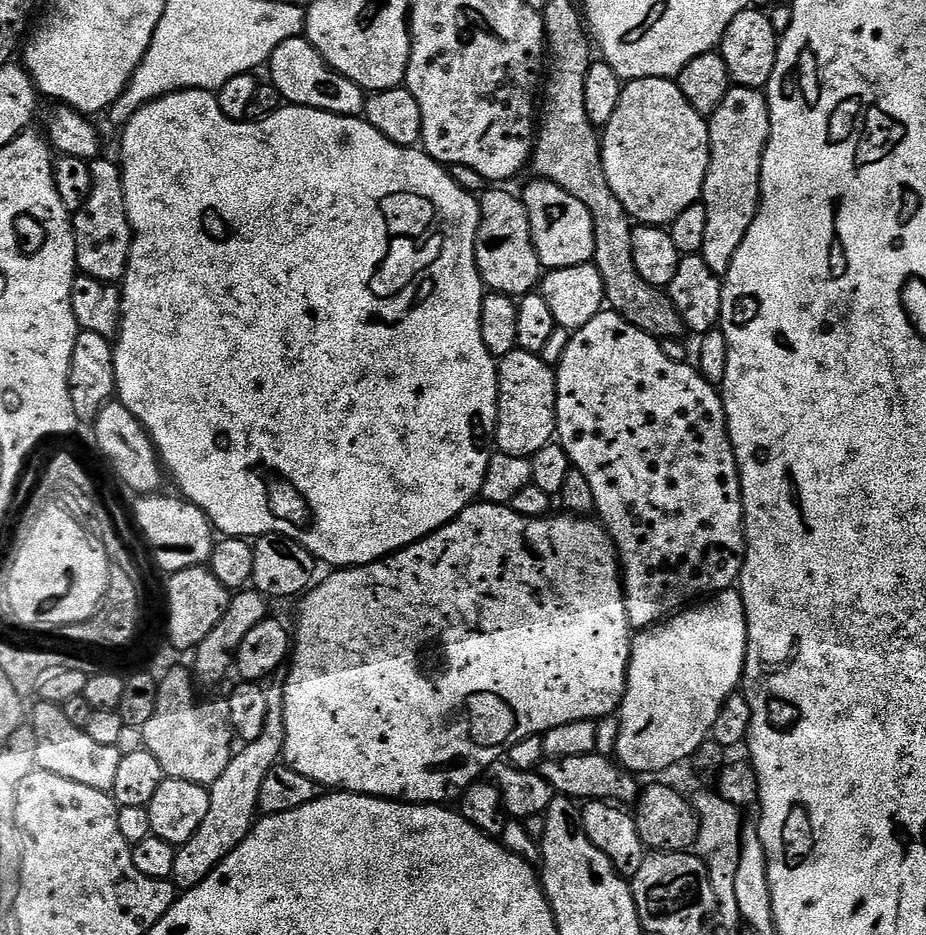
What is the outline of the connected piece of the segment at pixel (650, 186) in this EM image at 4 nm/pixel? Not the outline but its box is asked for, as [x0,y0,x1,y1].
[602,78,710,226]

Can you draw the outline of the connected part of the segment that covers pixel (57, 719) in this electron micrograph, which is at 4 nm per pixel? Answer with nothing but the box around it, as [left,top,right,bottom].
[30,702,121,790]

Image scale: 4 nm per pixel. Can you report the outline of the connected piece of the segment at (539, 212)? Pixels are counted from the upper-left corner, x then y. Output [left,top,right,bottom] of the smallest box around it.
[522,178,596,270]

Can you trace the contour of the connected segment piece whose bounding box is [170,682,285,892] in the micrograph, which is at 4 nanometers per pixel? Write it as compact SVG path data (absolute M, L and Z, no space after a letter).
M280 682L271 684L269 683L265 689L267 694L266 723L263 726L262 734L254 740L247 741L242 746L244 748L241 752L239 749L233 755L230 766L226 766L222 778L218 778L218 782L211 784L208 794L210 798L210 810L206 810L206 816L202 820L202 825L198 826L198 830L195 831L194 835L177 849L174 870L170 878L179 891L188 891L204 881L248 837L249 832L252 831L252 826L257 819L258 809L260 807L258 790L262 790L262 778L266 778L266 774L270 774L270 770L281 763L285 744L284 685Z

